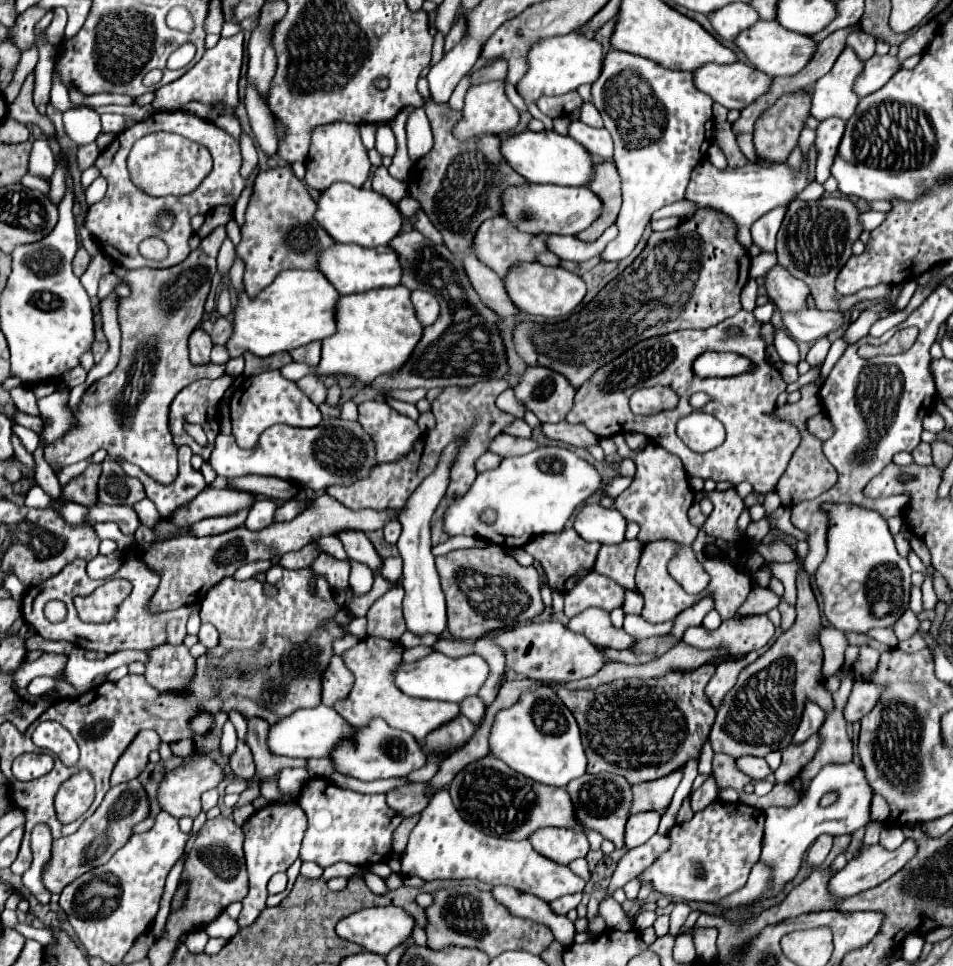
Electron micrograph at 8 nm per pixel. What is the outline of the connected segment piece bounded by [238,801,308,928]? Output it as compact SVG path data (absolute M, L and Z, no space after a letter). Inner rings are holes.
M294 801L288 803L268 803L260 811L256 811L244 825L244 855L246 855L246 869L248 869L248 879L250 879L250 891L246 899L242 901L242 913L238 917L240 928L248 927L256 921L256 917L262 913L266 907L266 885L274 873L286 871L296 859L300 851L302 837L306 833L308 821L306 815L302 815L300 805Z

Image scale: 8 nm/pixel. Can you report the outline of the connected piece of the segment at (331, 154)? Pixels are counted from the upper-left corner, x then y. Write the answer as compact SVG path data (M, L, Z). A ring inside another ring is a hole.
M336 121L328 125L320 125L314 129L310 153L306 159L306 183L312 189L328 189L334 181L346 181L354 187L362 187L370 175L370 161L366 155L366 147L362 145L358 125Z

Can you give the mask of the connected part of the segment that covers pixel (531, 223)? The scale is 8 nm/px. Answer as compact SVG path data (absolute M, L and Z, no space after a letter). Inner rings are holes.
M526 183L510 187L504 191L502 215L522 233L530 235L576 235L592 221L598 219L602 211L602 201L590 193L588 187L560 187L560 185L536 185Z

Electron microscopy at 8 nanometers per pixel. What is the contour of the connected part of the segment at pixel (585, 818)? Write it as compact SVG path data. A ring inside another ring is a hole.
M600 773L600 775L582 775L570 785L566 785L566 791L572 799L576 821L582 825L584 831L598 831L604 839L610 839L616 847L622 847L622 833L628 819L628 807L632 801L632 789L624 777L612 775L612 773Z

